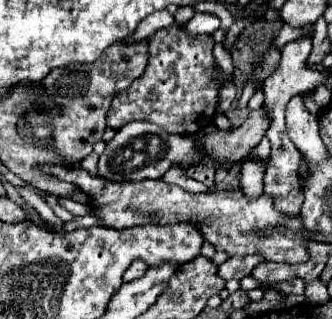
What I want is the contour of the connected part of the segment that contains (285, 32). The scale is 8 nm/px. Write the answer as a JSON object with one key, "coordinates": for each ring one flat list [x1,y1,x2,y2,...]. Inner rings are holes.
{"coordinates":[[286,24,280,30,278,36,275,39,275,45,277,48,281,49,285,44,289,41,296,40,302,36,313,37,314,34,314,26,305,27,302,29,294,28]]}

